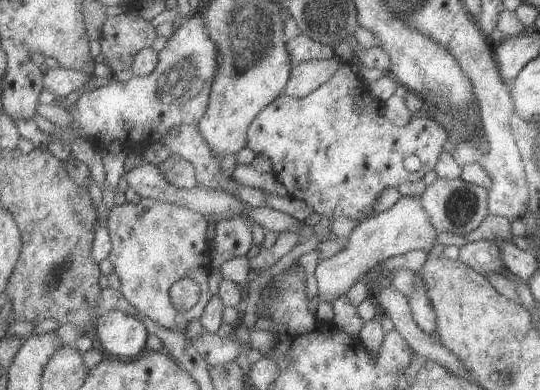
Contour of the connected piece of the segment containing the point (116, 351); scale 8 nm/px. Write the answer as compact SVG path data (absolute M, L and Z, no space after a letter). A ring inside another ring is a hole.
M122 309L105 312L97 320L97 338L110 354L124 360L136 358L146 349L147 324L136 315Z

